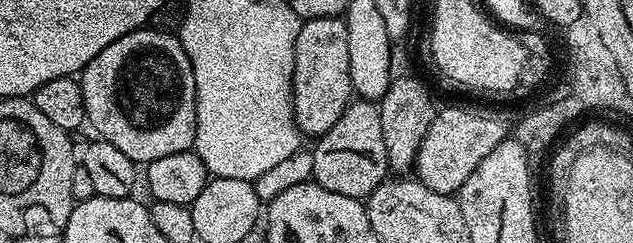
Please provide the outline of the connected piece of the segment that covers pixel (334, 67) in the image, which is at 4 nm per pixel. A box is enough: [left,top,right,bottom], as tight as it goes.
[292,17,353,136]

